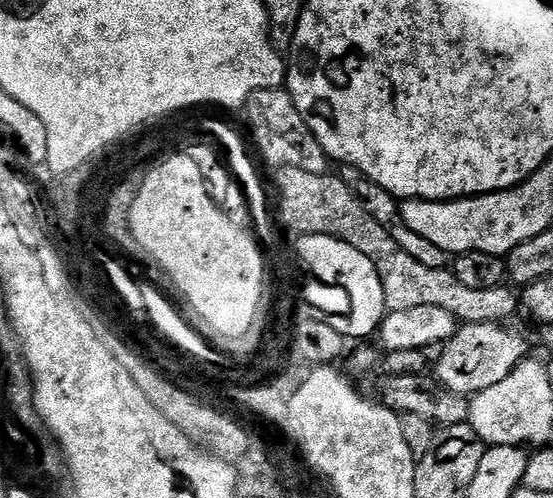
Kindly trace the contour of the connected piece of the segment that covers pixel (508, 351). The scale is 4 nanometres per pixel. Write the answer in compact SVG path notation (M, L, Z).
M468 323L442 344L439 360L435 363L434 382L460 397L470 397L501 381L508 371L524 362L523 339L506 331L499 323Z

